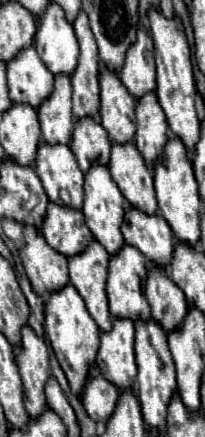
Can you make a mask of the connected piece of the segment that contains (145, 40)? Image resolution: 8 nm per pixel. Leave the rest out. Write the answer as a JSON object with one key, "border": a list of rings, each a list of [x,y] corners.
{"border":[[[139,28],[137,42],[127,50],[127,62],[123,66],[121,84],[129,90],[137,100],[157,88],[157,72],[155,72],[155,56],[153,56],[153,40],[147,36],[143,28]]]}

